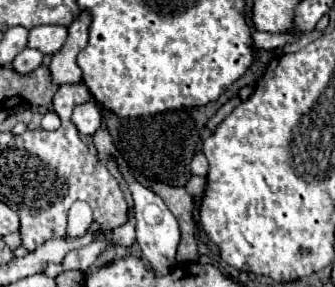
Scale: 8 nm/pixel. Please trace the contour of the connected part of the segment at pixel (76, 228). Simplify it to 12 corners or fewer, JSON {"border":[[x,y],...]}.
{"border":[[75,202],[69,210],[69,236],[83,236],[93,222],[91,206]]}

